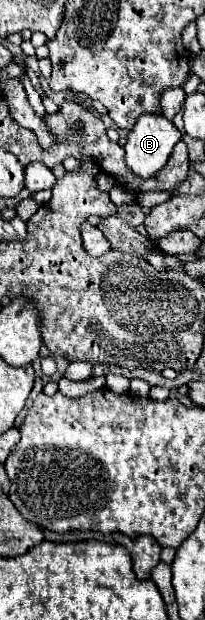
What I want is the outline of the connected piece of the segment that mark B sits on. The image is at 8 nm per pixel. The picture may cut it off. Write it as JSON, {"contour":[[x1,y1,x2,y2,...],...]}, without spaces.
{"contour":[[143,113,127,137,125,161,135,175,153,177,181,139,183,133,163,113]]}

